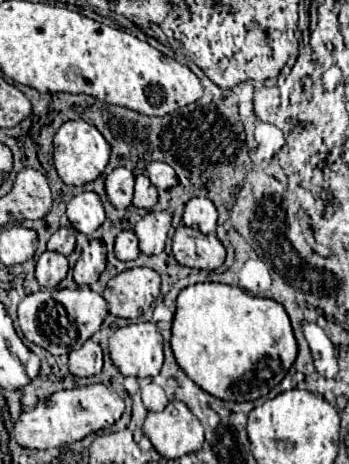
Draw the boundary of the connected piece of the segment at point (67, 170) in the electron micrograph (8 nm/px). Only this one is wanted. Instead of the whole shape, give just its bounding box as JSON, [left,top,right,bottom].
[54,119,110,187]

